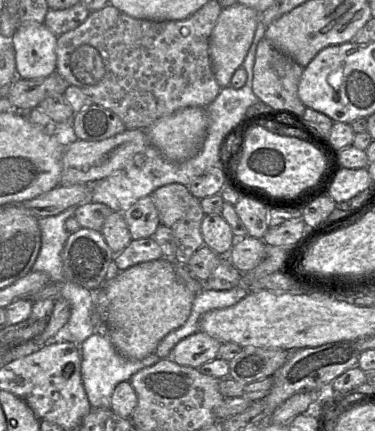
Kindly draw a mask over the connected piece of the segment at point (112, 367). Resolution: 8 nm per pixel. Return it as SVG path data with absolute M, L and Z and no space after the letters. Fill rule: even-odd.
M95 333L81 344L81 377L88 400L93 408L111 408L111 395L122 381L130 381L143 368L153 366L161 360L155 353L137 360L121 355L105 333Z

